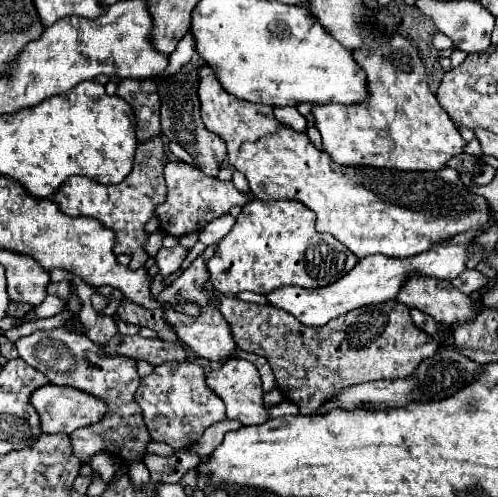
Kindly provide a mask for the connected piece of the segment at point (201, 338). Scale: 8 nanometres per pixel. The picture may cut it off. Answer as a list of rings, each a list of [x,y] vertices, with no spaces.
[[[165,308],[165,320],[175,326],[179,340],[199,356],[221,364],[235,358],[237,344],[229,322],[219,314],[219,310],[209,310],[195,318],[175,312],[173,308]]]

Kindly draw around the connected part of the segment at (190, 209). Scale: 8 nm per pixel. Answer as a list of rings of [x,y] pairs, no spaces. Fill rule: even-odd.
[[[169,162],[165,166],[167,182],[167,200],[157,206],[157,218],[161,220],[161,230],[173,236],[183,236],[189,232],[203,230],[213,218],[227,214],[233,206],[245,206],[255,196],[251,192],[239,192],[233,182],[221,182],[219,178],[205,176],[199,168],[193,168],[185,162]]]

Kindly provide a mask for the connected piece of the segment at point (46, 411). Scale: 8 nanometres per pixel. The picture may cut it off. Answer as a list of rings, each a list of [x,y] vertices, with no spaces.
[[[47,384],[47,386],[37,388],[33,392],[31,402],[33,402],[35,410],[41,414],[43,432],[49,432],[49,434],[55,434],[55,432],[71,434],[77,428],[83,428],[83,426],[99,422],[105,416],[105,412],[107,412],[107,404],[101,398],[97,398],[97,396],[89,394],[89,392],[83,392],[79,388],[73,388],[73,386]]]

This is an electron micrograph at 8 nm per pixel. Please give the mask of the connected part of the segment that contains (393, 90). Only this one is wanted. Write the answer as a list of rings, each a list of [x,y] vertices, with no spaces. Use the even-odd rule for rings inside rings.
[[[375,32],[369,34],[365,50],[357,50],[353,56],[367,72],[369,102],[357,106],[325,104],[311,110],[323,136],[323,150],[335,164],[425,172],[441,170],[453,156],[463,154],[467,142],[431,92],[419,52],[407,38],[393,34],[389,40]]]

